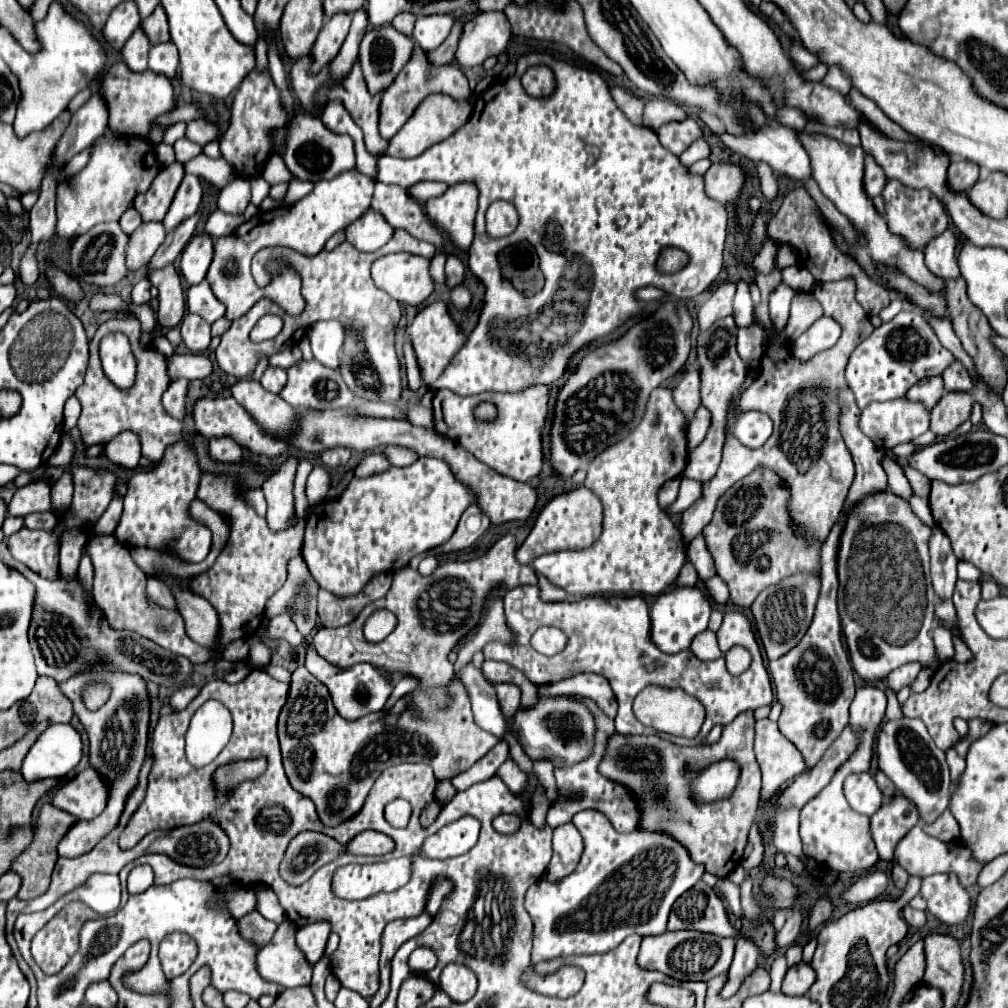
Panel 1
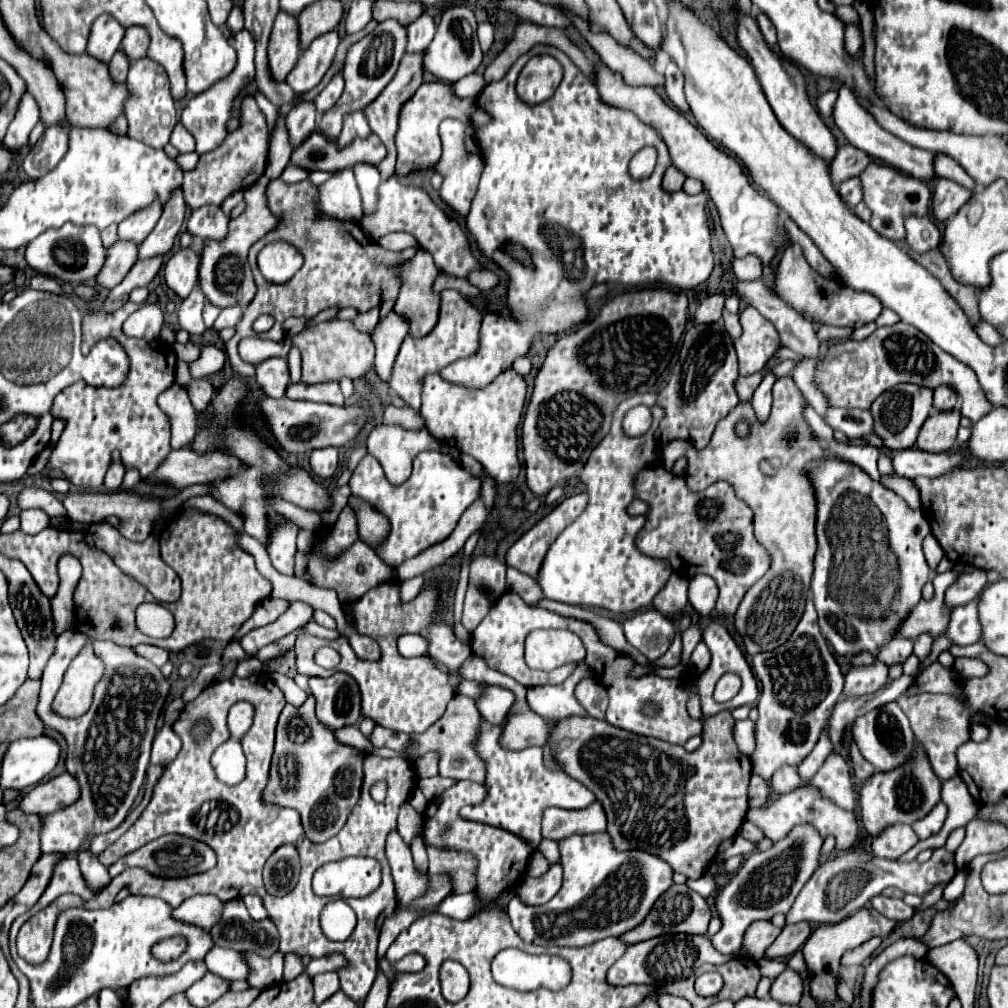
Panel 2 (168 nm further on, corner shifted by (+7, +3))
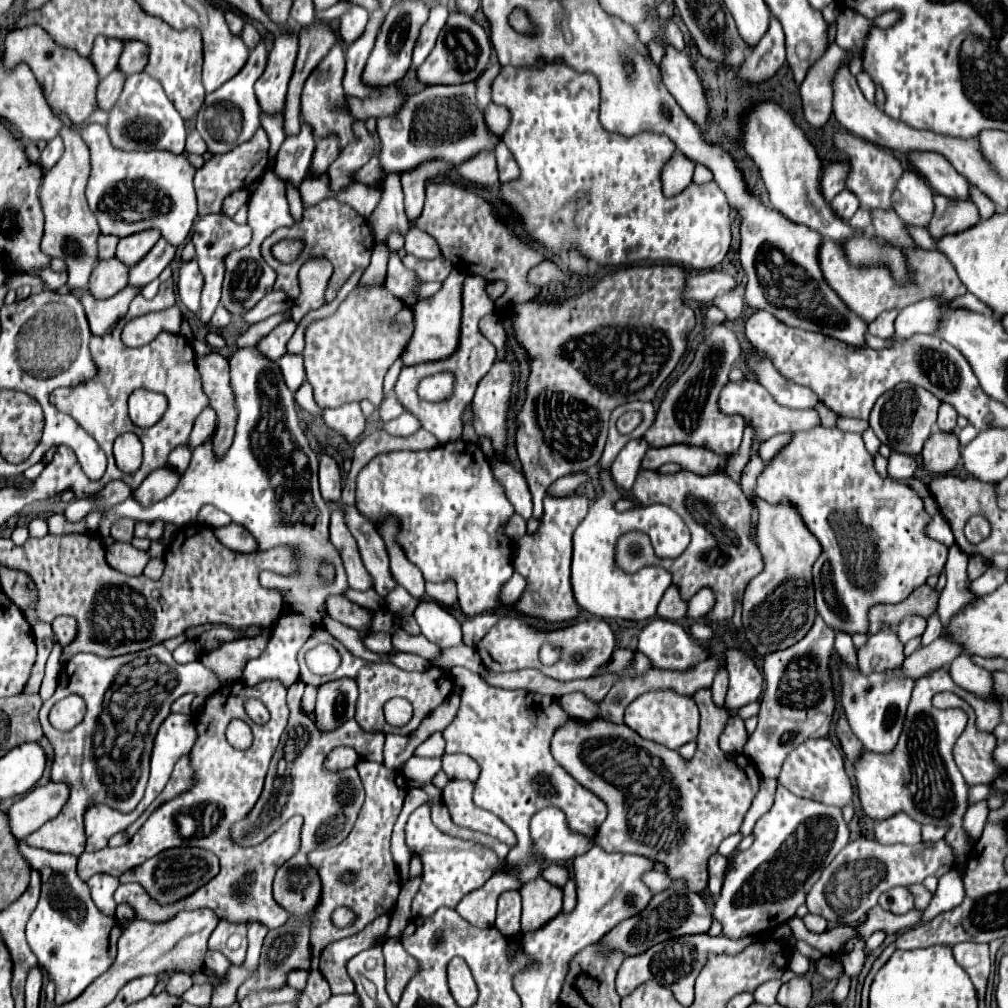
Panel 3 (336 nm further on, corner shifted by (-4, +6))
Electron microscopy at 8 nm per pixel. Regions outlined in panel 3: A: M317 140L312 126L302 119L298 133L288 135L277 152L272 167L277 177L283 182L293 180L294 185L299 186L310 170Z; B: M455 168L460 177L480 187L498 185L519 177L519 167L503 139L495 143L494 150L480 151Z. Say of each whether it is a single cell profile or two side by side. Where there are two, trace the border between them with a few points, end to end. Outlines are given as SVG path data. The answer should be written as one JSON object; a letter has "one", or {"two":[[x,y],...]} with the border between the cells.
{"A":"one","B":{"two":[[493,150],[496,166],[499,181]]}}

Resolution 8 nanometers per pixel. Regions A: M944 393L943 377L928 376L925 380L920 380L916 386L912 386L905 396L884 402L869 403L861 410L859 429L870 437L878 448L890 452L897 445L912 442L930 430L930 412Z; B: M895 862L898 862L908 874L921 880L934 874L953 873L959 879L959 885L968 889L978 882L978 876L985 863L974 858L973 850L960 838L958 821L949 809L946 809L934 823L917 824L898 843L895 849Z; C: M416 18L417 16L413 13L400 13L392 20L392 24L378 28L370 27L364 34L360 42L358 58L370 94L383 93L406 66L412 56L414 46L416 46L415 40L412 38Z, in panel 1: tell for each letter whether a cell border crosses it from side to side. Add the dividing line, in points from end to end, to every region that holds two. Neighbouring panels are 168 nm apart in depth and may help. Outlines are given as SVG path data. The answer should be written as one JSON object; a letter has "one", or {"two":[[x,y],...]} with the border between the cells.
{"A":{"two":[[905,396],[911,400],[919,400],[930,410]]},"B":{"two":[[923,824],[922,828],[925,832],[941,840],[946,841],[959,838]]},"C":{"two":[[390,24],[400,32],[411,37]]}}

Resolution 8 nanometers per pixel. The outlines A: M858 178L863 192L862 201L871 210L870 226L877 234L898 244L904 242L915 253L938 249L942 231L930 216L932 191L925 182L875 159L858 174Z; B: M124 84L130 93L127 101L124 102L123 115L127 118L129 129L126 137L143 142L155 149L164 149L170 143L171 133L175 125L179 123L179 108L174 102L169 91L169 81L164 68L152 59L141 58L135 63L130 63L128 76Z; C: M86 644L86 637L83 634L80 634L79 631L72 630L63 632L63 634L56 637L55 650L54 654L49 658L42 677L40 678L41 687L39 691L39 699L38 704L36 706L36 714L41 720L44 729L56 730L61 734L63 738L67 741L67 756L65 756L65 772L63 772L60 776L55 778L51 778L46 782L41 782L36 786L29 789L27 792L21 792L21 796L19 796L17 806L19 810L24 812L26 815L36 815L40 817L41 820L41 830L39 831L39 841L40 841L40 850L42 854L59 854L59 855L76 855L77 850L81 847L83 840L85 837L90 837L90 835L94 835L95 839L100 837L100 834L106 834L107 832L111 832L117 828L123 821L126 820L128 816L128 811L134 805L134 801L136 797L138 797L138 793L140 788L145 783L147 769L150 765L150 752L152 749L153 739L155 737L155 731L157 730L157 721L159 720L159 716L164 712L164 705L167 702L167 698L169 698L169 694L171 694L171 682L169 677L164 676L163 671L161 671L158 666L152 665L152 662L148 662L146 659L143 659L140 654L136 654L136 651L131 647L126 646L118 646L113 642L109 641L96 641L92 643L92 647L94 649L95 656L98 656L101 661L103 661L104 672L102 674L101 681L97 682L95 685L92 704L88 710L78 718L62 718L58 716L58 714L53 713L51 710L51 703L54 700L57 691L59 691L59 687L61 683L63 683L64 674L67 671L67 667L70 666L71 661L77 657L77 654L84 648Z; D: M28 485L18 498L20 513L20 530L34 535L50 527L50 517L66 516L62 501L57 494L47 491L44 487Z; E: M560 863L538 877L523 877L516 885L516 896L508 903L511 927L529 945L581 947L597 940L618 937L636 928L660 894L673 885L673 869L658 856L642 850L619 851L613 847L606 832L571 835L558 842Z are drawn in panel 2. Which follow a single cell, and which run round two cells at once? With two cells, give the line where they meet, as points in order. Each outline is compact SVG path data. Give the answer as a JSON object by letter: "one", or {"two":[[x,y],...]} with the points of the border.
{"A":{"two":[[929,216],[919,216],[910,213],[903,221],[904,241]]},"B":"one","C":{"two":[[66,771],[78,783],[79,794],[77,799],[53,813],[40,817]]},"D":{"two":[[22,509],[38,508],[49,517]]},"E":{"two":[[561,862],[561,885],[554,896],[545,903],[526,905],[518,899],[517,894]]}}

